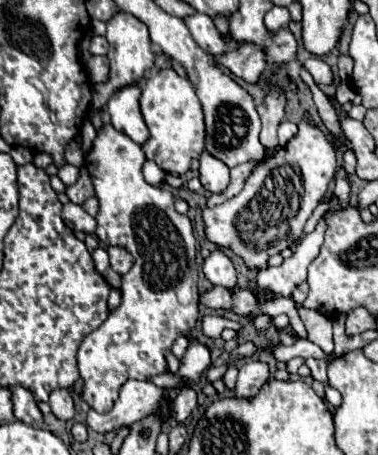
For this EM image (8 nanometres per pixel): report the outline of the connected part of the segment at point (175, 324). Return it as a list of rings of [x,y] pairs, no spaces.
[[[104,124],[104,126],[98,130],[96,140],[92,142],[92,150],[90,150],[90,164],[88,164],[88,160],[86,160],[86,168],[88,168],[88,172],[90,172],[90,176],[92,176],[92,184],[94,184],[94,190],[96,190],[96,198],[98,198],[98,202],[100,202],[100,212],[98,212],[98,216],[96,216],[96,222],[98,222],[96,236],[98,236],[106,246],[122,246],[122,248],[126,248],[126,250],[134,256],[134,260],[136,260],[134,266],[132,266],[132,270],[122,276],[122,304],[120,304],[114,312],[110,312],[108,318],[104,320],[104,324],[102,324],[98,330],[94,330],[92,334],[88,334],[88,336],[82,340],[80,348],[78,348],[78,356],[76,356],[76,358],[78,358],[78,370],[80,370],[80,378],[82,378],[82,382],[84,382],[84,386],[82,386],[82,398],[84,398],[92,408],[96,408],[98,412],[108,412],[108,410],[112,408],[112,404],[114,404],[116,398],[118,398],[118,390],[120,390],[120,386],[122,386],[126,380],[148,380],[150,376],[168,372],[164,354],[172,348],[172,342],[174,342],[174,338],[176,338],[178,334],[188,334],[188,332],[194,328],[196,318],[198,318],[198,286],[196,286],[198,272],[196,272],[196,260],[194,260],[196,238],[194,238],[194,232],[192,232],[192,224],[190,224],[188,216],[182,216],[182,214],[178,214],[178,212],[174,210],[174,196],[172,196],[168,190],[146,184],[146,180],[144,180],[144,176],[142,176],[142,166],[144,166],[144,162],[146,162],[146,156],[144,156],[144,152],[142,152],[140,144],[132,142],[124,132],[118,132],[112,124]]]

